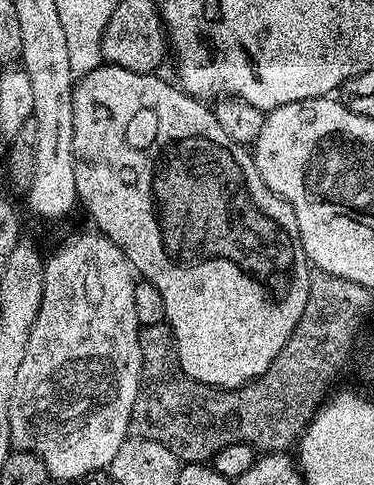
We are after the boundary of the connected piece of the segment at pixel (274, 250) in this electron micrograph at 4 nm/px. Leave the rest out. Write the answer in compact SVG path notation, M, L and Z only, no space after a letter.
M102 62L98 68L91 70L88 74L80 77L73 85L73 153L75 154L75 190L80 207L85 207L89 211L89 216L94 220L96 231L102 236L106 236L111 242L115 242L115 246L119 246L119 250L126 258L129 259L129 266L134 273L142 281L152 284L159 294L162 295L163 306L165 307L165 320L169 329L173 331L173 342L177 357L177 365L180 366L185 375L191 377L196 384L206 384L212 388L242 388L244 384L249 384L253 380L257 380L271 366L271 362L275 362L275 358L279 358L279 350L283 350L283 346L287 346L287 338L291 338L291 334L295 330L295 326L299 326L299 318L303 318L303 306L307 306L307 294L309 293L309 277L311 275L311 265L305 251L301 245L299 238L299 222L295 218L295 210L282 198L276 196L267 186L267 182L263 182L263 178L259 174L259 170L255 166L250 149L244 144L236 144L231 142L231 138L227 138L223 126L219 126L219 122L215 118L212 107L204 99L196 96L190 96L184 88L168 84L165 80L160 80L157 74L139 74L131 70L123 70L123 66L115 66Z

